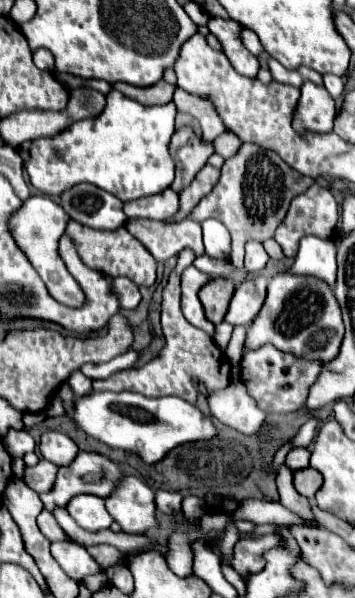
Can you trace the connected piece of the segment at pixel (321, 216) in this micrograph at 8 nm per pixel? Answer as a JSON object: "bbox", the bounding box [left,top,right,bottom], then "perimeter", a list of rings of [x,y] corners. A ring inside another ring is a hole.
{"bbox":[274,184,338,258],"perimeter":[[[316,184],[316,186],[310,186],[304,194],[296,196],[292,200],[292,206],[290,206],[286,218],[282,220],[280,228],[276,230],[274,240],[282,246],[282,250],[288,258],[294,258],[296,252],[298,252],[298,242],[300,242],[302,236],[314,234],[314,236],[320,236],[320,238],[330,238],[334,234],[336,222],[338,222],[338,204],[336,204],[334,196],[330,194],[328,188]]]}

